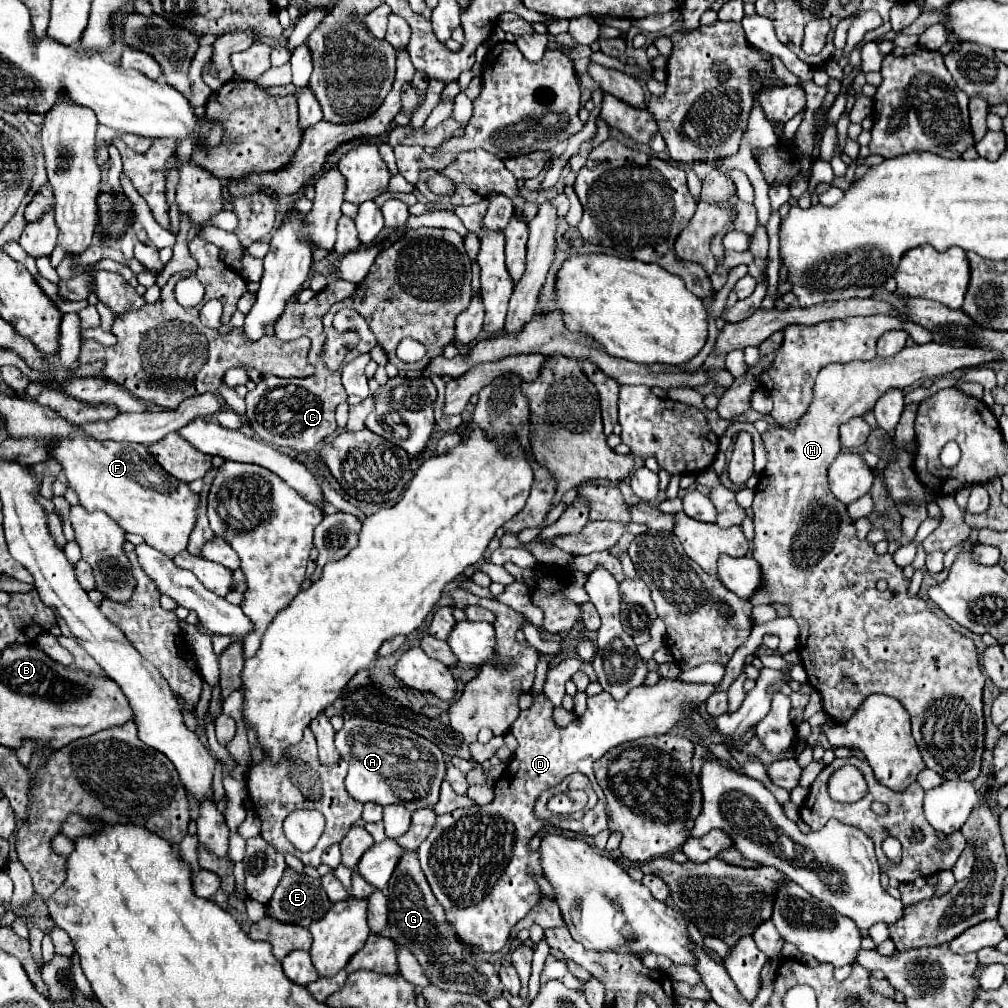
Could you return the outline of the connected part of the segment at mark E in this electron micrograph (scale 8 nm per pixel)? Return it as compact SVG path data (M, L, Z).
M287 868L273 898L267 902L267 916L309 928L311 922L329 912L329 906L333 904L319 880Z

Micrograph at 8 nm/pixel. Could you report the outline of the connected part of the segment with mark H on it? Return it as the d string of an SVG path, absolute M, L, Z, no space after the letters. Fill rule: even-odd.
M915 344L911 348L903 348L899 354L889 356L889 358L873 358L869 362L849 362L849 364L833 364L833 366L825 366L825 370L819 372L817 382L815 382L815 398L813 404L809 406L809 410L801 416L799 426L795 430L785 430L785 428L777 428L771 426L761 438L765 442L767 448L767 466L759 478L759 484L755 488L755 500L753 500L753 526L755 526L755 538L753 538L753 558L759 562L761 566L761 588L757 590L757 594L753 594L753 598L749 598L749 602L755 604L773 604L773 602L781 602L787 604L791 608L791 616L797 620L799 628L801 628L801 636L799 636L799 654L801 654L801 662L807 670L807 680L809 684L823 696L823 708L827 704L827 714L837 722L843 724L847 722L855 708L869 696L869 694L887 694L897 698L907 712L911 714L911 724L913 724L913 738L921 750L923 762L927 768L935 770L937 774L941 774L947 780L975 780L979 776L979 768L981 768L981 754L983 754L983 740L985 740L985 724L983 724L983 704L981 704L981 692L983 692L983 684L985 684L985 676L981 674L979 668L979 658L977 658L977 648L975 642L955 630L951 630L943 620L939 620L935 614L931 614L931 610L927 608L927 604L919 598L919 596L909 596L907 588L909 588L909 580L903 576L903 570L899 566L895 566L891 556L879 556L873 550L873 544L869 544L867 540L859 540L855 536L855 526L849 520L847 514L847 506L843 506L841 502L837 502L837 498L831 494L829 484L827 484L827 470L833 464L833 460L840 453L841 445L839 440L839 426L855 416L863 416L865 412L869 412L875 402L879 400L881 394L885 394L889 388L907 388L911 384L915 384L919 378L937 378L937 376L945 376L957 368L969 368L969 366L977 366L989 360L997 360L999 354L997 352L987 352L981 348L955 348L955 346L947 346L947 344ZM883 578L887 580L887 590L879 592L875 588L877 580Z

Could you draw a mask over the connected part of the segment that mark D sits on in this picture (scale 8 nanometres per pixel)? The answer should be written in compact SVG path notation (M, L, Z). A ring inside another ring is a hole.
M661 678L655 686L633 688L619 702L607 692L589 698L587 712L565 728L553 722L553 706L545 696L539 696L529 710L523 710L511 724L511 734L517 738L519 746L511 764L495 784L493 802L437 816L431 834L417 848L427 882L457 934L483 952L499 952L507 944L509 930L537 904L537 898L541 896L539 880L545 878L545 872L541 870L539 850L531 850L529 842L545 826L545 822L539 822L533 816L535 800L543 790L557 786L573 772L583 772L599 796L597 806L585 812L581 820L551 824L557 824L563 830L567 826L567 830L581 836L599 834L607 828L607 816L605 794L595 780L593 764L623 742L669 732L677 720L689 716L697 704L711 694L713 684L687 684L675 678Z

